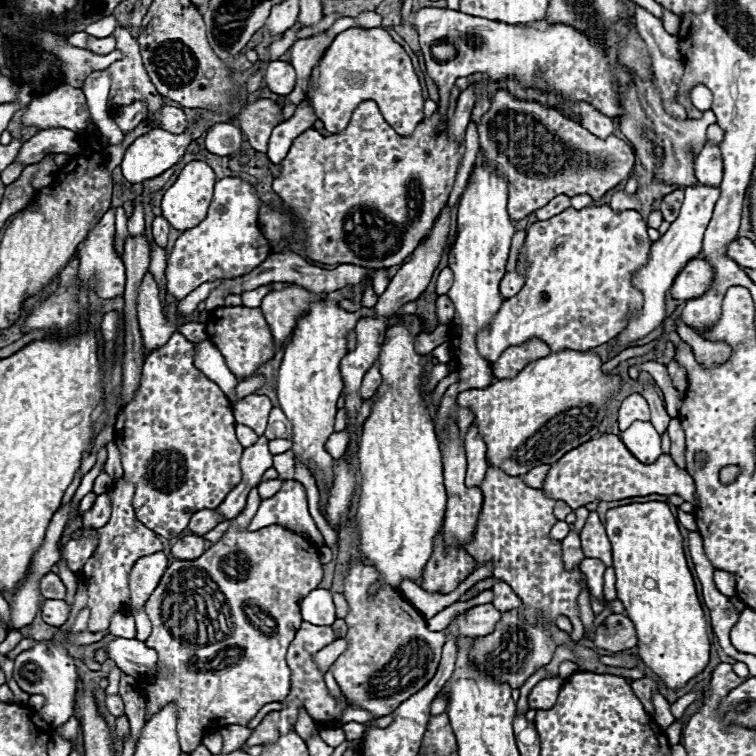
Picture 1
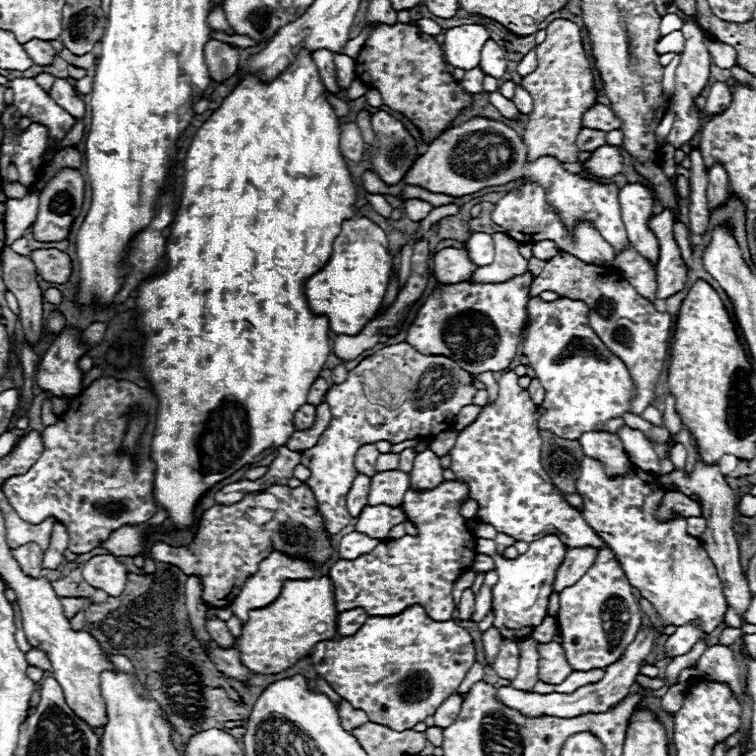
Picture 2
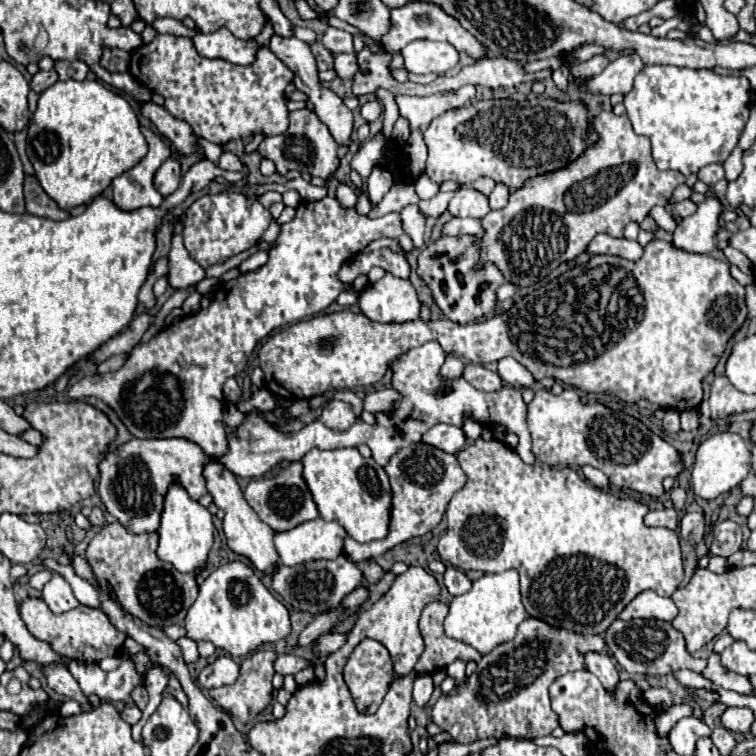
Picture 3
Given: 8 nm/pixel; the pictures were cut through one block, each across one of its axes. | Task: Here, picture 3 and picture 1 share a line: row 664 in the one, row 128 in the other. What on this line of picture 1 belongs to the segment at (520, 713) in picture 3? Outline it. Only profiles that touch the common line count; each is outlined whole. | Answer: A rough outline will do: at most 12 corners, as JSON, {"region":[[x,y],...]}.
{"region":[[508,90],[478,124],[484,164],[522,220],[552,196],[600,200],[634,168]]}

